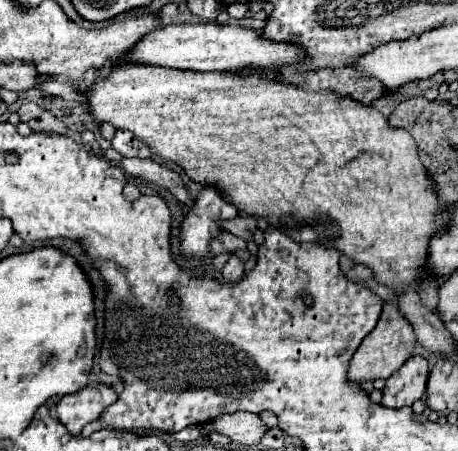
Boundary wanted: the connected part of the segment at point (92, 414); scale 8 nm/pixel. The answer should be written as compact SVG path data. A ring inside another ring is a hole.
M90 383L78 393L64 395L58 405L56 413L58 419L66 425L68 433L80 435L82 427L90 421L100 419L104 409L118 399L116 391L104 383Z

